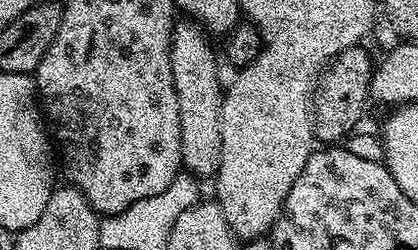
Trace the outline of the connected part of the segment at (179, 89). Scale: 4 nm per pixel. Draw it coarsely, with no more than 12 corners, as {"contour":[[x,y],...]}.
{"contour":[[175,21],[170,74],[180,163],[215,177],[222,158],[220,68],[209,33]]}

